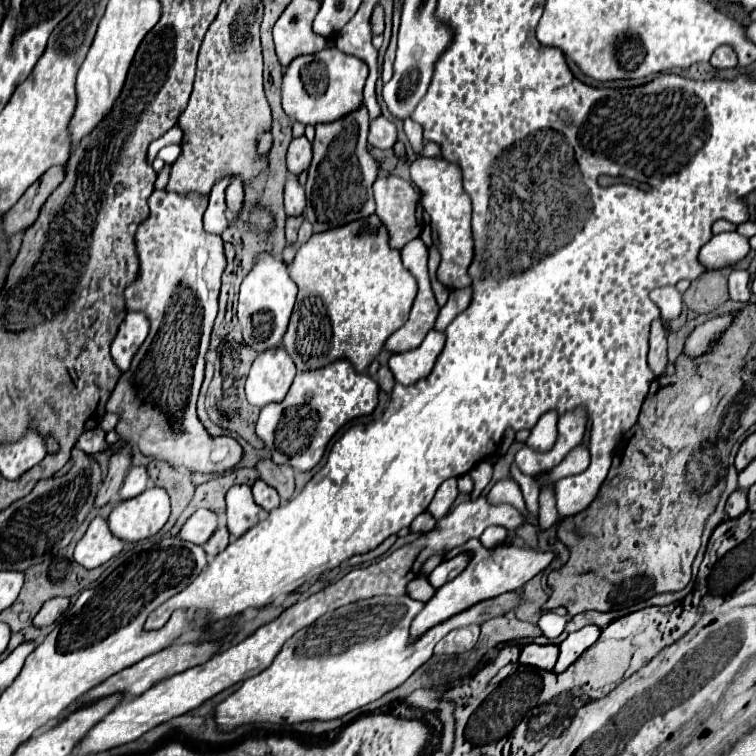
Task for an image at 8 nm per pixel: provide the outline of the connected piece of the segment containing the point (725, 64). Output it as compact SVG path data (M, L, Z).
M718 47L710 57L710 65L716 69L730 69L736 67L736 63L738 63L736 53L730 47Z

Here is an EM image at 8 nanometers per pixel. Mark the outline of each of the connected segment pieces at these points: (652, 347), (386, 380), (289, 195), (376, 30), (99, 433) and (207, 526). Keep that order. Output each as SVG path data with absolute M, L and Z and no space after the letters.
M656 319L652 323L647 361L656 377L664 375L664 369L668 365L668 357L666 357L666 331L664 331L664 325L660 319Z
M380 367L378 369L378 385L380 385L380 389L382 391L386 391L386 393L390 393L392 391L392 387L394 387L394 375L390 373L390 369L388 367Z
M290 177L286 181L286 191L284 191L284 207L286 207L286 215L302 215L304 207L306 207L306 199L304 199L304 189L298 183L296 177Z
M376 5L374 7L374 13L372 13L370 23L372 23L372 33L374 35L380 35L384 31L384 9L382 9L382 5Z
M102 427L84 431L84 435L76 441L80 451L88 453L88 455L96 455L96 453L104 453L110 449L110 445L106 443L106 431Z
M198 509L182 527L180 531L180 539L196 543L196 545L204 545L212 533L218 527L218 515L208 511L208 509Z

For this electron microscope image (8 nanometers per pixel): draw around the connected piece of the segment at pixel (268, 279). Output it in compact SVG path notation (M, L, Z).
M262 253L254 269L246 275L246 279L240 285L240 301L238 301L236 317L240 321L246 347L254 349L256 353L264 353L268 349L282 347L282 337L290 321L296 293L298 293L298 287L290 279L286 263L282 259L274 259L268 253Z

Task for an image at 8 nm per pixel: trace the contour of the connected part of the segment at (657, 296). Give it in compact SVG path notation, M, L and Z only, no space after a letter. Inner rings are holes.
M660 287L650 293L650 299L658 305L660 317L664 321L672 321L680 315L682 311L682 295L678 293L676 287Z

